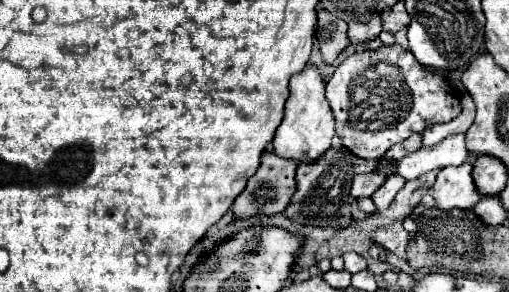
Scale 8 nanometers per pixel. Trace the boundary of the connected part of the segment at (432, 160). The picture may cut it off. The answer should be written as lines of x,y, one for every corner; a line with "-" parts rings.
451,134
435,148
421,148
413,154
407,154
403,160
395,160
395,162
381,160
381,166
377,166
375,172
387,178
389,170
393,168
395,170
393,174
411,180
411,178
419,178
429,170
437,170
443,166
459,166
465,162
467,154
469,152
465,152
463,134

